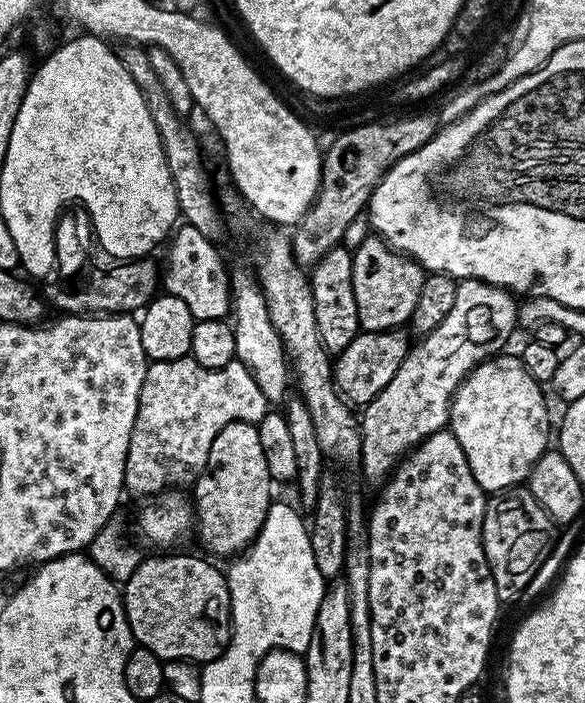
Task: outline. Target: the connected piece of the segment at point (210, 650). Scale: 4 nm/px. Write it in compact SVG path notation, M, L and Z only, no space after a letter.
M148 556L122 584L124 613L133 641L153 652L159 660L187 660L203 666L221 656L232 637L232 603L227 575L221 569L219 572L211 559L200 556Z

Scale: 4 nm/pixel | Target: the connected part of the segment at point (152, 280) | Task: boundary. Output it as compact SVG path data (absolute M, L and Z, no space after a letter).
M67 214L61 215L56 222L56 266L48 296L46 292L47 303L64 314L136 314L147 308L162 284L157 261L155 264L152 258L141 258L109 265L103 268L88 261L79 222Z

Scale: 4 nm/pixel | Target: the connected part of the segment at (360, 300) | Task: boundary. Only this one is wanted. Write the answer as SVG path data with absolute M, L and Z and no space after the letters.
M371 235L352 252L354 298L357 299L361 329L365 332L387 332L411 321L426 273L415 260L391 248L379 235Z

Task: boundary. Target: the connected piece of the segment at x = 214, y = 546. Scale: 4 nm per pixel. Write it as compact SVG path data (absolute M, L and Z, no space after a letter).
M247 420L230 422L214 438L210 458L194 485L194 528L200 531L203 551L227 558L243 553L260 533L266 510L274 503L272 486L274 479L262 454L257 425Z

